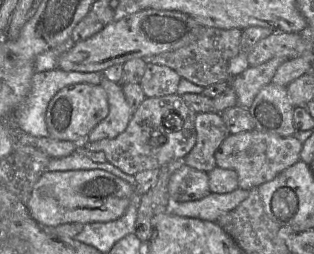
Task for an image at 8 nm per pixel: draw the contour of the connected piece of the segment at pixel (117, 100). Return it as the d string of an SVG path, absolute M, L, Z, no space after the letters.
M103 76L100 85L106 92L109 112L88 134L85 139L88 142L117 137L126 130L132 116L119 83L109 81Z

